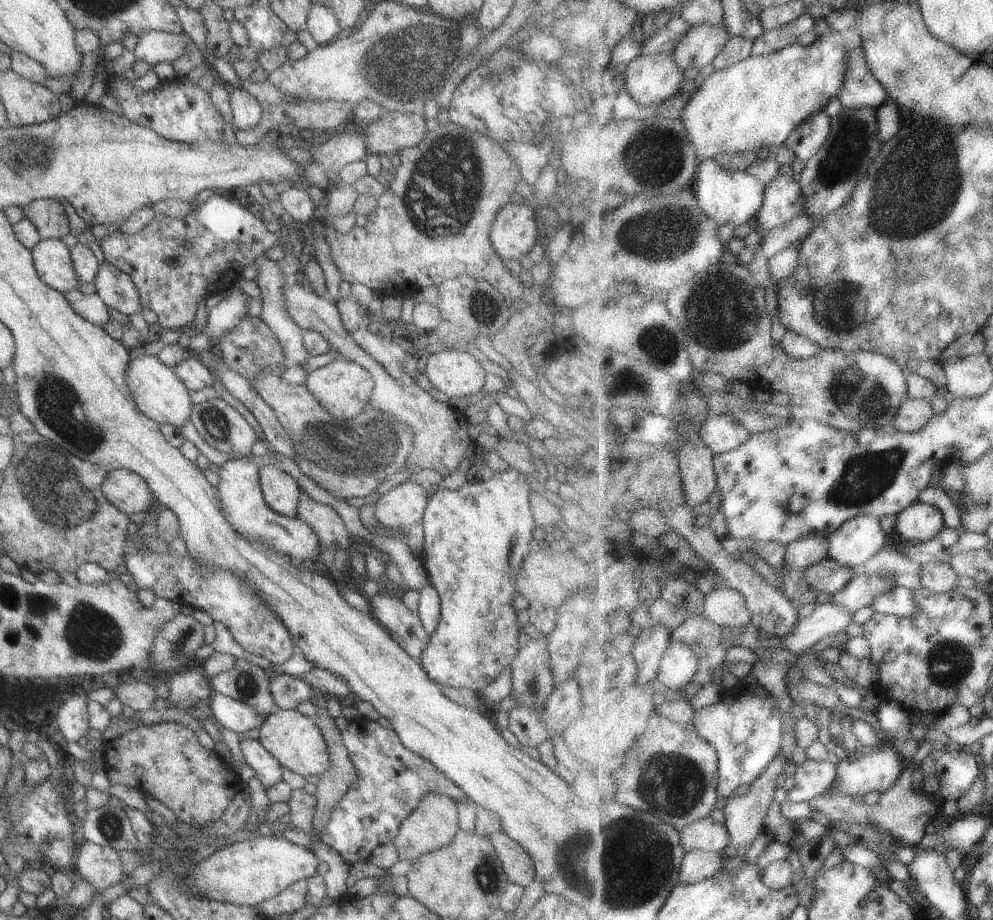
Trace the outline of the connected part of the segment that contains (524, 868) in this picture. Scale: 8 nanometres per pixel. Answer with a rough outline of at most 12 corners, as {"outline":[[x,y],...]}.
{"outline":[[502,830],[488,837],[509,883],[534,880],[529,855]]}

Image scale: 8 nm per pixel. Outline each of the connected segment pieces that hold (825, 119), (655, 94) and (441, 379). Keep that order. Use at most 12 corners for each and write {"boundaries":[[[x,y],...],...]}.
{"boundaries":[[[819,111],[785,145],[807,162],[829,140],[832,118]],[[674,54],[628,63],[630,94],[658,107],[678,94],[683,71]],[[457,349],[422,355],[435,390],[455,398],[478,392],[482,361]]]}

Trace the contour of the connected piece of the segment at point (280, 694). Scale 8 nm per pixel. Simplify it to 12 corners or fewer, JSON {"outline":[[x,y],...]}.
{"outline":[[284,673],[270,676],[277,709],[293,710],[316,696],[307,683]]}

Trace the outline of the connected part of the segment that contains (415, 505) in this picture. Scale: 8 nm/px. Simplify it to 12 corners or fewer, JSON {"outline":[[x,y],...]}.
{"outline":[[409,480],[379,495],[373,516],[383,529],[419,523],[430,492]]}

